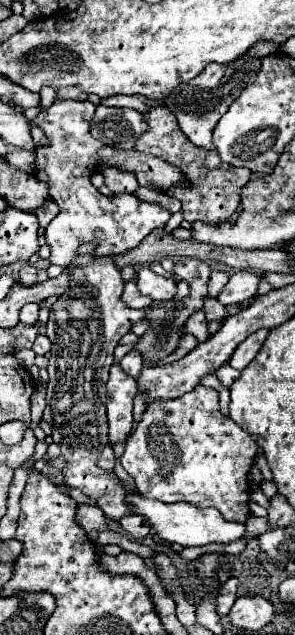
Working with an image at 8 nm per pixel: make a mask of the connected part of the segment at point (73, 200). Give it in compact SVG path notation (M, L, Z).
M54 101L50 109L42 111L34 123L44 131L46 143L36 147L36 177L50 185L50 195L60 207L60 213L50 221L44 237L52 249L50 263L68 267L80 259L78 249L86 243L96 245L94 255L106 257L134 249L152 229L164 227L170 213L156 203L144 203L133 193L117 193L112 197L100 195L90 177L100 167L98 151L104 143L90 135L90 119L96 105L90 101Z

